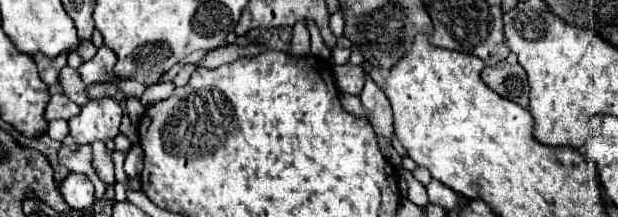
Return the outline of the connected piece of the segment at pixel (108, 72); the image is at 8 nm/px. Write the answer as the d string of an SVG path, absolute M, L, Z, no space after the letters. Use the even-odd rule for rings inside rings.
M99 46L97 54L79 66L79 74L85 80L85 84L111 82L111 80L115 80L113 66L115 66L113 50L107 46Z

